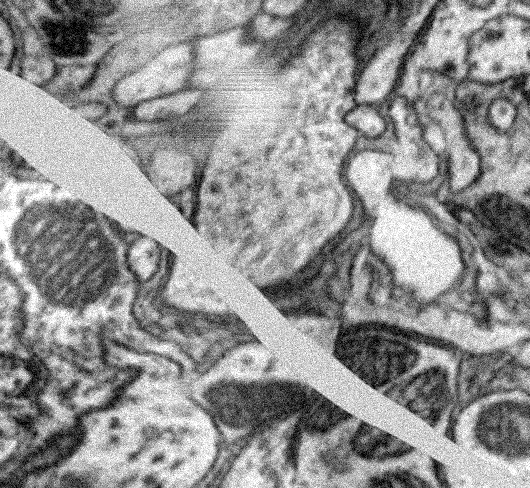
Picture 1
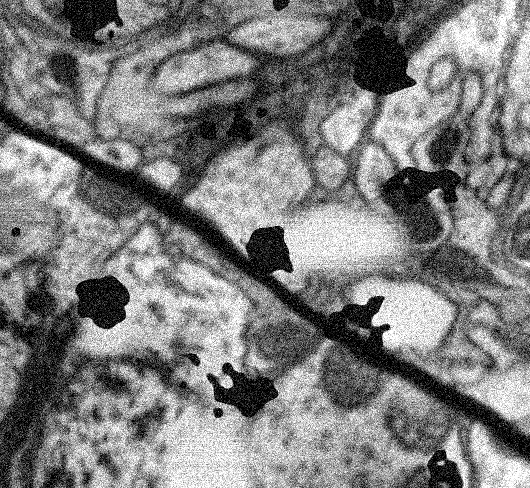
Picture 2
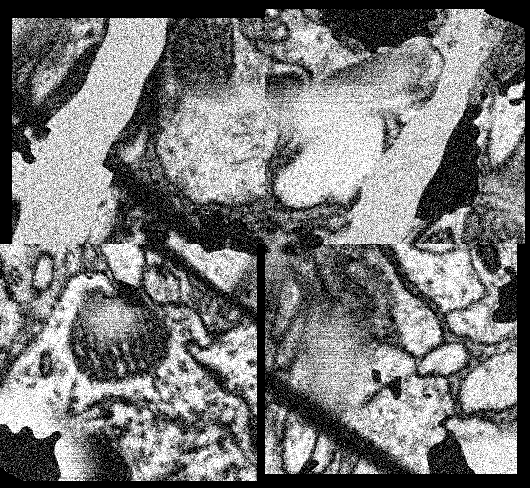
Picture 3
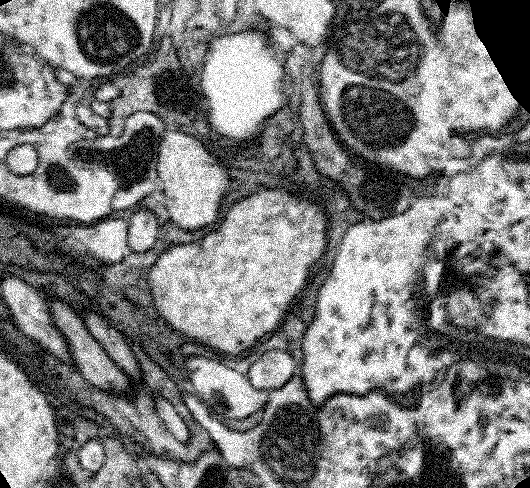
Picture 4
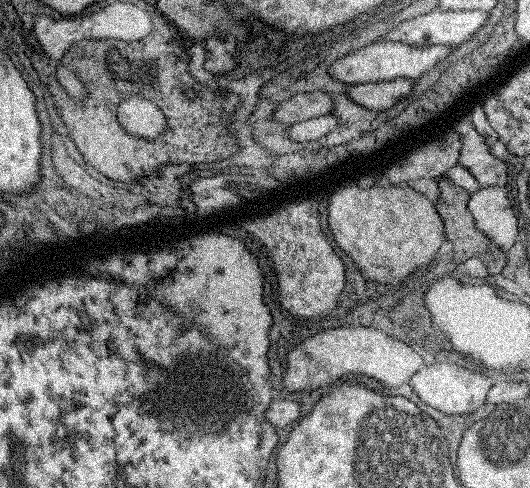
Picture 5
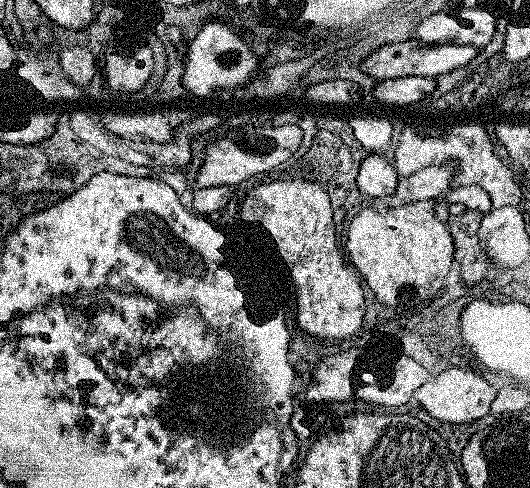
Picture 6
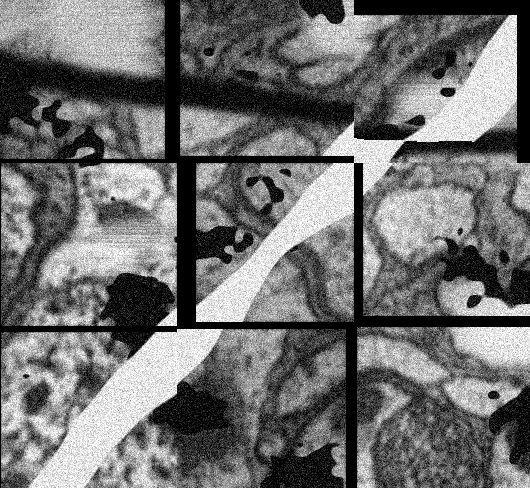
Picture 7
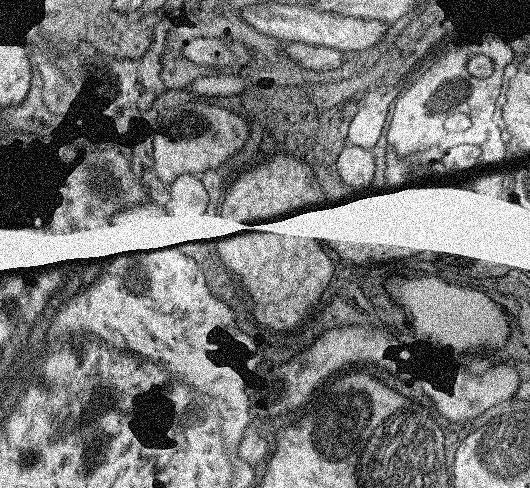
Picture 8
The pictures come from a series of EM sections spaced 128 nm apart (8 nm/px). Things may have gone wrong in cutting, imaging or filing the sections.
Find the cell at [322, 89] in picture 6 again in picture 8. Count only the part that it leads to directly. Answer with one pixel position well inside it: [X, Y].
[230, 53]

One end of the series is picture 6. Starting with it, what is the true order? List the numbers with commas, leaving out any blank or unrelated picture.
6, 5, 7, 8, 4, 2, 3, 1

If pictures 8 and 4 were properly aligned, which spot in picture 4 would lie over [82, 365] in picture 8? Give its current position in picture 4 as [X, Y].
[443, 312]

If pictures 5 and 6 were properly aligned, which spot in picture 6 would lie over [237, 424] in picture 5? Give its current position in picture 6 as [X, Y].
[247, 435]

